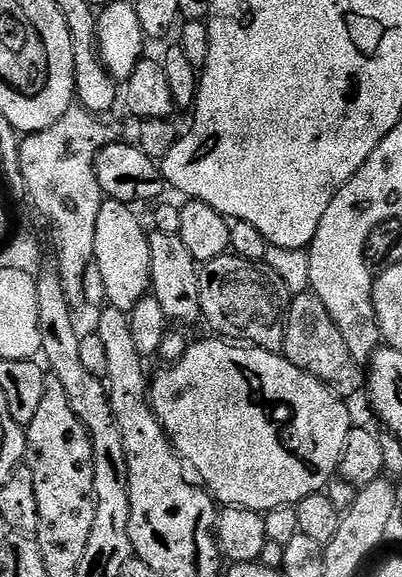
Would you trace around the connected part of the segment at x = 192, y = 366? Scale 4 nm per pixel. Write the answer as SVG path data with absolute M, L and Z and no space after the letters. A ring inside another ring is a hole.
M220 336L204 338L196 342L173 366L168 366L160 375L153 377L150 382L150 405L164 426L164 433L172 439L177 455L185 463L188 462L200 473L199 481L203 483L209 494L216 499L221 507L241 506L247 510L267 512L279 506L295 506L306 496L321 493L333 478L337 477L340 469L340 457L346 448L346 440L354 429L352 414L348 411L349 403L337 394L332 393L314 376L302 372L283 353L263 350L261 346L237 344Z

